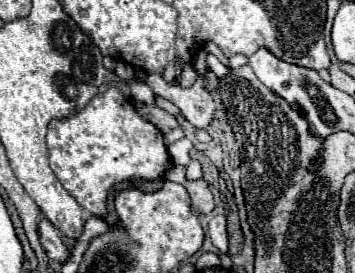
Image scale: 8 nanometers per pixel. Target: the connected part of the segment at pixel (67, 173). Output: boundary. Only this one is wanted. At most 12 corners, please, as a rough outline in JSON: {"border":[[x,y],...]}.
{"border":[[115,85],[51,119],[49,165],[91,215],[127,179],[173,167]]}

